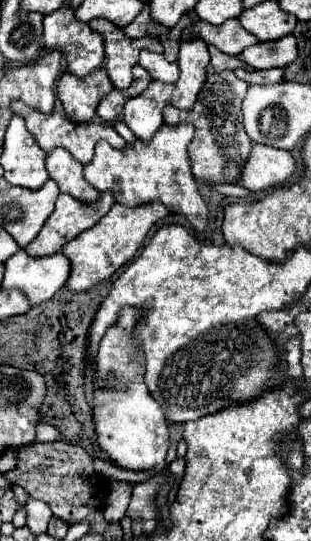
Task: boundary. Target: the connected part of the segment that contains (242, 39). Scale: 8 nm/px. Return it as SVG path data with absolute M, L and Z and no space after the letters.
M204 20L194 22L192 26L188 26L182 32L184 40L192 40L192 38L202 38L208 44L216 46L220 52L230 54L230 56L238 56L244 48L254 46L258 40L240 26L238 20L226 20L220 26L208 24Z

